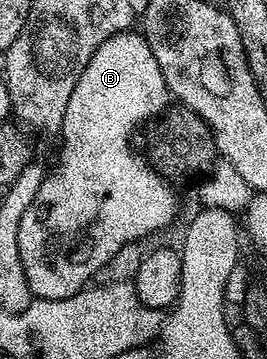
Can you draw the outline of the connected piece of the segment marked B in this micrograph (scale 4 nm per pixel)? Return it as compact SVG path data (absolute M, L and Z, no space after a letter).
M128 30L119 32L113 38L109 38L97 46L93 58L89 58L89 66L77 78L77 86L73 86L73 94L69 94L69 106L65 106L63 115L63 153L59 156L59 165L44 175L41 186L37 190L37 198L25 210L25 218L21 218L21 230L17 230L17 250L21 254L21 266L25 266L25 278L29 278L32 297L40 300L60 300L69 298L73 294L82 292L96 279L98 272L114 257L123 246L133 242L143 242L146 236L159 232L175 216L175 192L170 188L168 181L149 163L148 157L143 156L135 149L135 135L142 124L150 125L156 118L162 117L168 107L169 93L165 74L161 74L161 66L157 66L157 58L153 58L153 50L149 50L149 42L143 37L142 31Z

